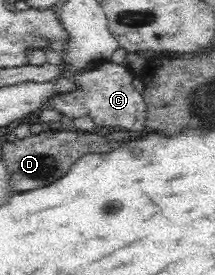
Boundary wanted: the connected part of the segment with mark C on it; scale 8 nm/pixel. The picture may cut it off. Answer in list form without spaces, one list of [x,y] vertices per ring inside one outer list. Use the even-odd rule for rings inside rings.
[[[102,61],[86,71],[73,74],[73,89],[65,93],[53,93],[45,101],[45,107],[57,110],[71,120],[89,115],[99,127],[123,127],[127,131],[146,129],[147,106],[142,96],[140,77],[124,64]]]

